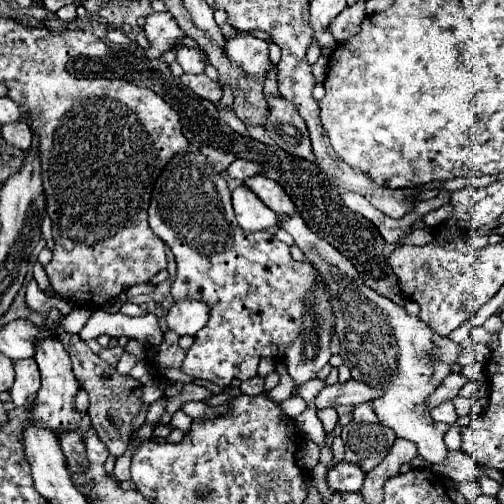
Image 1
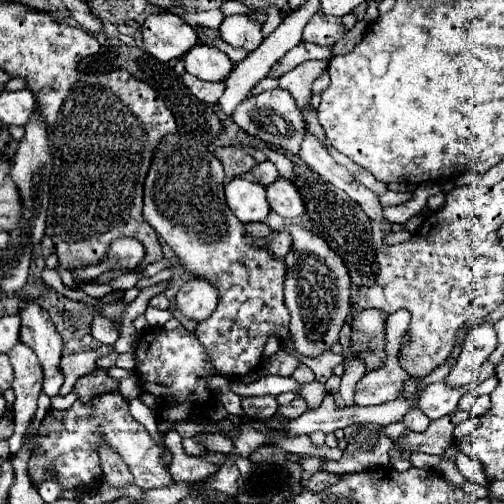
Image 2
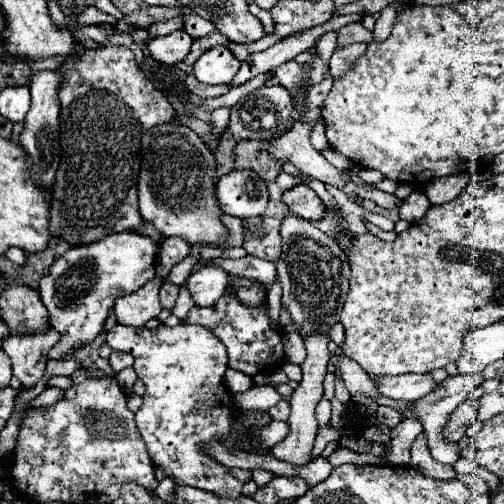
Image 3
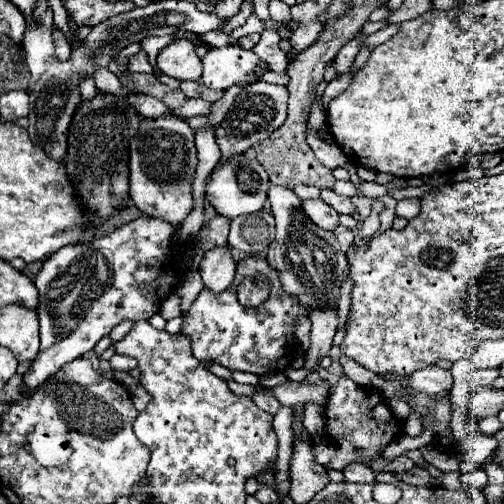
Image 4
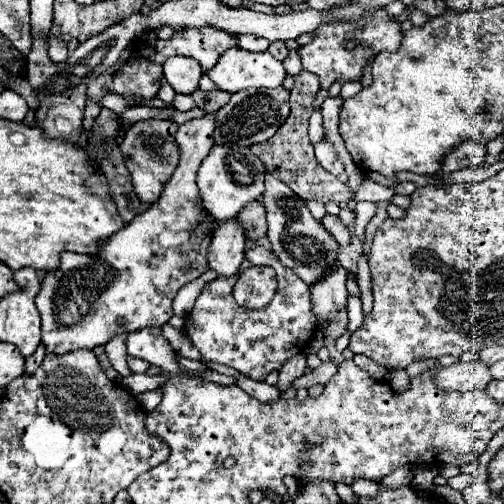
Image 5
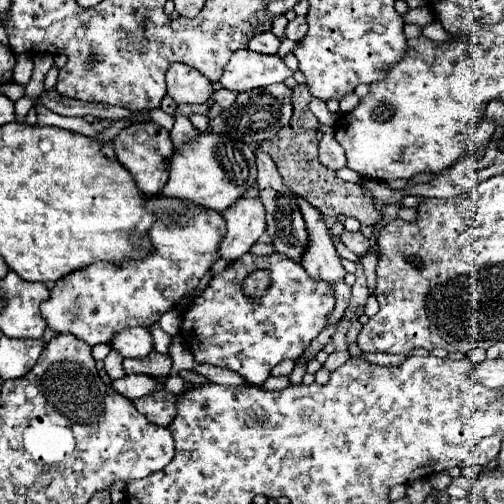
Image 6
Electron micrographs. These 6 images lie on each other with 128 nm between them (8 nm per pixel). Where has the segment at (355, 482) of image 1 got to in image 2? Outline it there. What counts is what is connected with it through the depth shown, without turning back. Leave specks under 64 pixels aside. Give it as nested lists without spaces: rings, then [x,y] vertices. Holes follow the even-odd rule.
[[[316,472],[306,484],[302,482],[302,486],[306,486],[308,490],[314,490],[314,492],[320,492],[320,490],[330,488],[330,486],[336,484],[338,480],[340,480],[340,474],[332,474],[332,472]]]

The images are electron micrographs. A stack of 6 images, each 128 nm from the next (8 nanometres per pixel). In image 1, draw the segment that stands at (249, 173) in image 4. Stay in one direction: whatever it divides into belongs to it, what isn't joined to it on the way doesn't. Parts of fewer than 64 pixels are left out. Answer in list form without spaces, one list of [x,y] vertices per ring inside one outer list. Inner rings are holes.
[[[244,186],[232,190],[232,202],[234,202],[236,220],[240,228],[248,234],[268,230],[278,224],[278,216],[268,206],[264,206],[254,192],[250,192]]]

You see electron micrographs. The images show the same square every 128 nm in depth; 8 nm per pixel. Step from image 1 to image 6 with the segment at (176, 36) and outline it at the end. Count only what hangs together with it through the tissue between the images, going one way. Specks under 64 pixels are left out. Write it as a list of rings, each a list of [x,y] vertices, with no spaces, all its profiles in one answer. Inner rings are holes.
[[[172,64],[166,72],[166,84],[168,84],[168,94],[174,98],[176,104],[192,104],[192,102],[204,102],[208,96],[214,92],[212,84],[196,72],[188,64]]]

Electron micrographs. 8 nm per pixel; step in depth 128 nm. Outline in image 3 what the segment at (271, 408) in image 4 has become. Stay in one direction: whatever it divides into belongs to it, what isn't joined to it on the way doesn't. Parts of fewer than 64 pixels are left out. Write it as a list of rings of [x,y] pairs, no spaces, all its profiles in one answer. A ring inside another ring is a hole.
[[[280,400],[280,402],[270,410],[270,416],[272,416],[274,420],[288,420],[288,416],[290,416],[290,404],[288,404],[288,400]]]

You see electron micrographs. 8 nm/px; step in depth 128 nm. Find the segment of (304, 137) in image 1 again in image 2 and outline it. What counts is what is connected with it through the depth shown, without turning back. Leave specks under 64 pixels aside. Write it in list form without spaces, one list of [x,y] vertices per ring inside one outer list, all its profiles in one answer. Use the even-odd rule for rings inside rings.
[[[274,88],[274,90],[266,90],[260,96],[250,96],[246,98],[232,114],[232,120],[250,136],[260,136],[264,142],[270,144],[278,144],[280,148],[288,150],[290,154],[298,154],[302,140],[304,140],[304,120],[302,120],[302,112],[296,104],[296,100],[290,96],[290,92],[286,92],[284,88]]]

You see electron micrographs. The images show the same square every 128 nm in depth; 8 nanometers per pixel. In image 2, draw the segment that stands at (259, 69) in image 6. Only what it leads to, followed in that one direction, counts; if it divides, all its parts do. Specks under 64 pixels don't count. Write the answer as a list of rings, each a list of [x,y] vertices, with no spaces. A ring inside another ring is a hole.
[[[200,42],[184,54],[182,62],[188,74],[206,82],[226,80],[226,76],[234,68],[232,60],[222,50],[218,50],[216,46],[200,44]]]

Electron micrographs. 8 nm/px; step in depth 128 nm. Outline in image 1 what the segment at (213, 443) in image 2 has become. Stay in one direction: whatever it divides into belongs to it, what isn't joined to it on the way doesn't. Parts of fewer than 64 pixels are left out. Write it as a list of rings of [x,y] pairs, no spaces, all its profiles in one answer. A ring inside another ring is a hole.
[[[178,410],[178,412],[172,416],[172,420],[170,420],[170,426],[172,426],[172,428],[178,428],[178,430],[182,430],[182,432],[186,432],[186,430],[190,428],[190,424],[192,424],[192,418],[190,418],[188,414],[184,414],[182,410]]]

